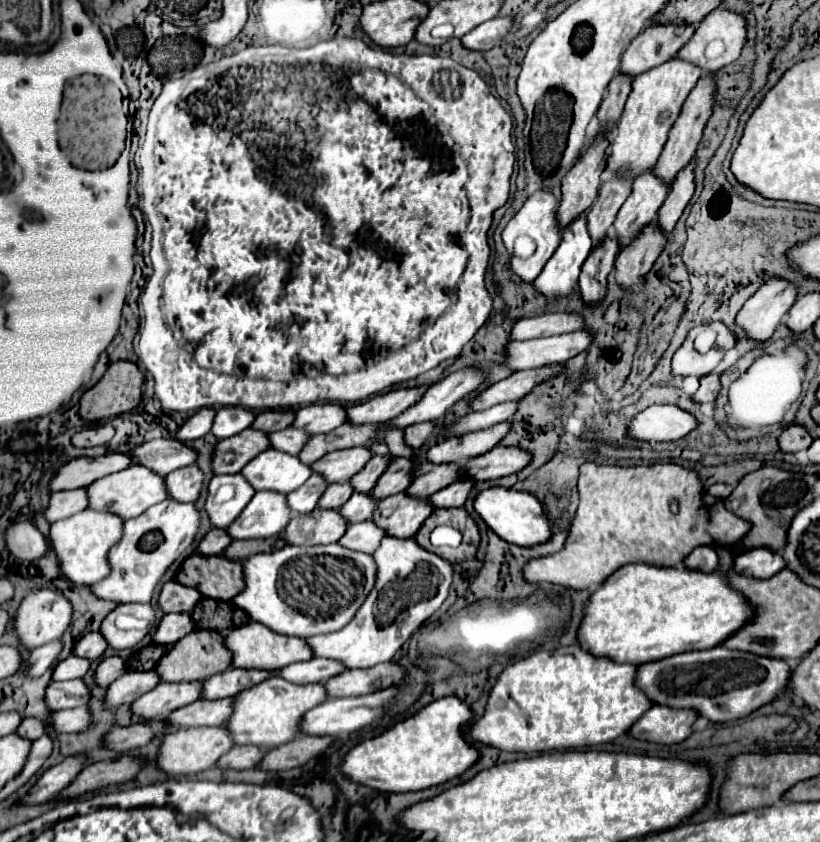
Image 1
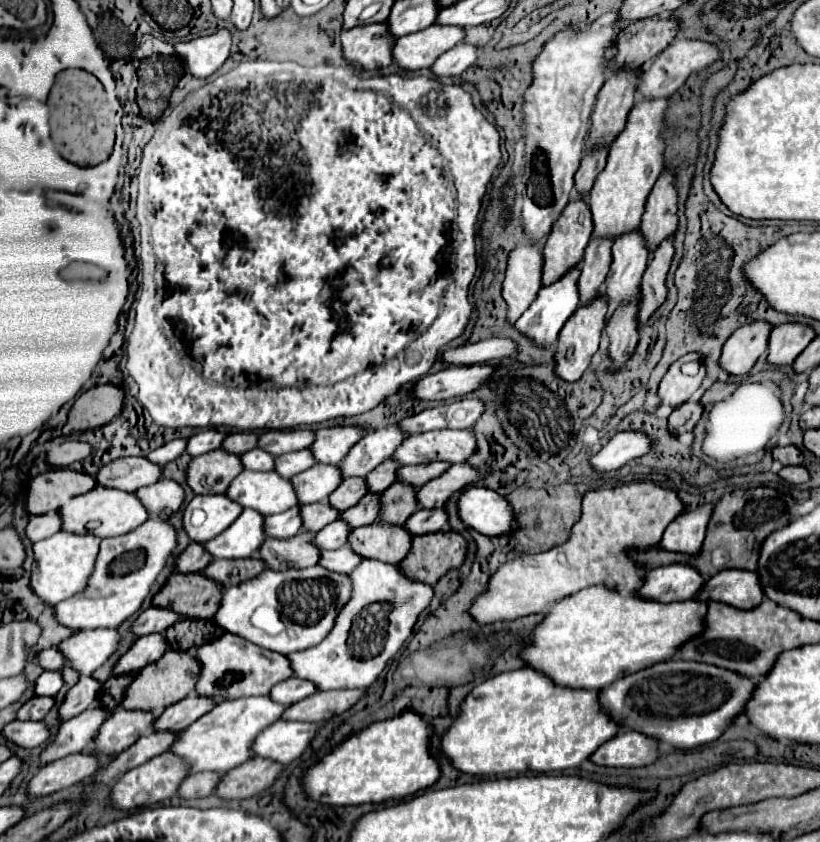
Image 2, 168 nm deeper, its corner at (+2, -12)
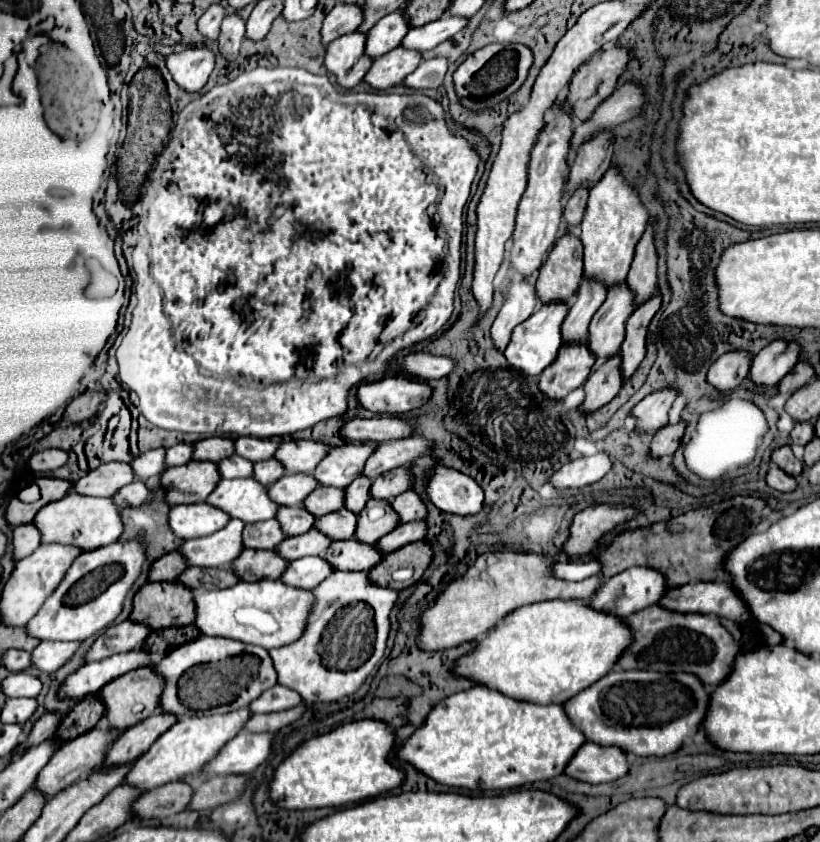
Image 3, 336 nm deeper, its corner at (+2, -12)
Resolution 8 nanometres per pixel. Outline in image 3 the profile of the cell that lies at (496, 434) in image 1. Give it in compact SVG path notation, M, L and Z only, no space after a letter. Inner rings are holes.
M398 467L398 469L386 471L384 475L380 475L380 477L376 477L372 481L370 497L372 499L392 501L396 495L408 491L410 489L410 483L412 483L412 475L408 473L406 467Z

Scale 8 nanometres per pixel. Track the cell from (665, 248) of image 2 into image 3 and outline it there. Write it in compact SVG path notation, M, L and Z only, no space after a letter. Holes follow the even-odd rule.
M656 293L656 299L652 299L652 303L644 303L644 307L640 307L640 311L634 311L626 321L626 339L622 343L622 363L620 363L622 383L626 383L632 377L632 373L638 369L646 355L648 323L658 309L660 293Z

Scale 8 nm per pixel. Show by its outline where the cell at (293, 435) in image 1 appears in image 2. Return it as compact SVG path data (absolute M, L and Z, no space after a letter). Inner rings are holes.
M256 447L256 449L242 455L242 463L244 463L244 469L272 471L274 469L274 455L268 453L268 451L262 451L260 447Z

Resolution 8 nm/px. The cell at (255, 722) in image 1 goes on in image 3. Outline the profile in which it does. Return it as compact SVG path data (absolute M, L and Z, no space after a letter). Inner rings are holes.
M246 707L240 711L232 711L228 715L200 715L200 717L188 715L188 719L180 719L154 741L154 745L146 751L146 755L142 755L132 765L122 783L142 791L150 791L154 787L176 781L182 775L194 775L196 771L200 771L200 767L204 767L204 763L208 763L208 759L212 759L212 755L216 755L216 751L220 751L220 747L228 739L232 739L232 735L238 735L244 719L248 717L250 711Z

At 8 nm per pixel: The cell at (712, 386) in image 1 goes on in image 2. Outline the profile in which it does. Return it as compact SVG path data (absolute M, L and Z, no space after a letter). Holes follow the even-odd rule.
M686 401L686 403L682 403L680 407L676 407L674 411L672 411L672 415L670 415L670 419L668 419L668 427L670 427L670 431L674 433L684 433L684 431L692 431L694 427L696 427L696 423L700 421L700 417L702 417L702 411L704 411L704 407L696 401L696 403L692 403L692 401Z

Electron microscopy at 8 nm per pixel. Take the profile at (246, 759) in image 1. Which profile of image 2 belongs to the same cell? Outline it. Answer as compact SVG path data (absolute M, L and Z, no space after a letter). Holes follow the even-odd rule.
M200 771L192 773L186 777L186 781L180 787L180 795L186 799L196 799L196 797L208 797L210 793L216 791L216 783L220 783L222 773L218 771Z

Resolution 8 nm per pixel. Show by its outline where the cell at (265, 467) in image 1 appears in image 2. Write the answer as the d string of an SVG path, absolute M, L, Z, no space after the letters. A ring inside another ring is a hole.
M244 469L232 481L232 487L228 487L226 495L242 507L256 509L262 515L274 515L298 503L292 481L280 477L276 471Z

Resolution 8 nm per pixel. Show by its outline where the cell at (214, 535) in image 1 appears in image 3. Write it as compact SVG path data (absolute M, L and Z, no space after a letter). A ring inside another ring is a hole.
M170 551L168 555L162 555L160 559L156 559L150 565L148 583L174 581L180 575L180 571L184 571L184 569L186 569L186 563L184 563L182 555L178 555L178 551Z

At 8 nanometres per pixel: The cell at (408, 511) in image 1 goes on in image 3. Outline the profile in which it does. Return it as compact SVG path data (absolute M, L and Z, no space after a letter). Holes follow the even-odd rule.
M348 539L334 541L328 547L324 559L336 571L368 571L372 569L372 565L380 563L382 555L380 551L376 551L374 545L364 545L358 543L356 539Z

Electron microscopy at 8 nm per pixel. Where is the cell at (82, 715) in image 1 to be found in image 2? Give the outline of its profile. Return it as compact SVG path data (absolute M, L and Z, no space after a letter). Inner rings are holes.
M12 721L4 727L4 737L18 747L40 747L48 741L50 729L44 721Z

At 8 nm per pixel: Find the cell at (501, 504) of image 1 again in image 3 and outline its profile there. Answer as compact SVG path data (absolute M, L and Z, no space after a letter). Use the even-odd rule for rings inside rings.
M444 465L430 469L426 495L444 513L476 515L484 507L484 491L480 485L472 477Z

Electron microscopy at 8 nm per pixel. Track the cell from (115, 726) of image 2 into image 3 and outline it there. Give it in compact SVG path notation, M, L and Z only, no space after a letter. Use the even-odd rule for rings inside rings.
M98 725L92 731L88 731L88 735L80 735L80 739L74 739L72 743L64 743L64 747L60 747L52 755L48 765L38 773L34 789L40 791L46 799L52 799L54 795L64 791L66 787L80 781L80 777L88 777L88 771L92 771L100 765L100 759L104 759L104 751L108 751L108 747L116 739L116 735L118 735L116 731L104 731L104 727Z

